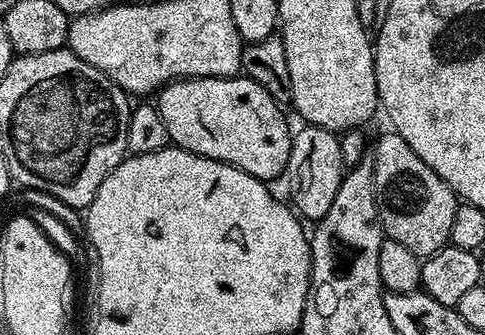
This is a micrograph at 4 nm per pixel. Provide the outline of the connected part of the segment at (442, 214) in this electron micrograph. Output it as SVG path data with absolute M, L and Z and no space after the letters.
M386 130L377 140L377 145L372 145L371 159L373 161L373 185L375 186L375 198L377 199L377 213L381 216L381 227L384 235L390 240L400 242L407 246L411 254L419 257L434 256L440 248L449 244L449 235L451 234L451 222L455 219L455 210L459 203L459 197L403 142L403 138L398 132Z

